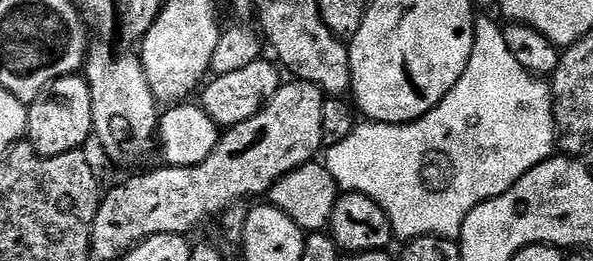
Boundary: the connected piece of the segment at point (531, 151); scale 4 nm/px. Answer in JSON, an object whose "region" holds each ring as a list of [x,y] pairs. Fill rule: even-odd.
{"region":[[[479,18],[474,28],[472,57],[468,57],[468,65],[464,69],[460,81],[456,81],[452,90],[427,115],[411,123],[359,122],[354,131],[348,133],[348,137],[331,142],[325,148],[324,166],[328,169],[328,173],[332,173],[332,177],[343,192],[355,191],[364,193],[364,197],[372,197],[372,201],[376,201],[376,205],[380,205],[380,209],[384,209],[384,213],[388,213],[388,221],[392,221],[392,229],[399,240],[409,241],[425,235],[439,235],[445,239],[457,240],[458,236],[462,234],[462,226],[468,213],[472,213],[472,209],[476,209],[476,205],[480,205],[492,197],[500,197],[500,193],[512,189],[512,185],[516,185],[516,181],[520,181],[520,177],[524,177],[524,173],[528,173],[536,165],[551,158],[555,151],[554,98],[550,92],[549,82],[545,78],[532,74],[528,69],[524,69],[524,65],[520,65],[520,61],[516,61],[516,57],[512,57],[508,45],[504,45],[502,27],[499,24],[494,24],[490,19]]]}

